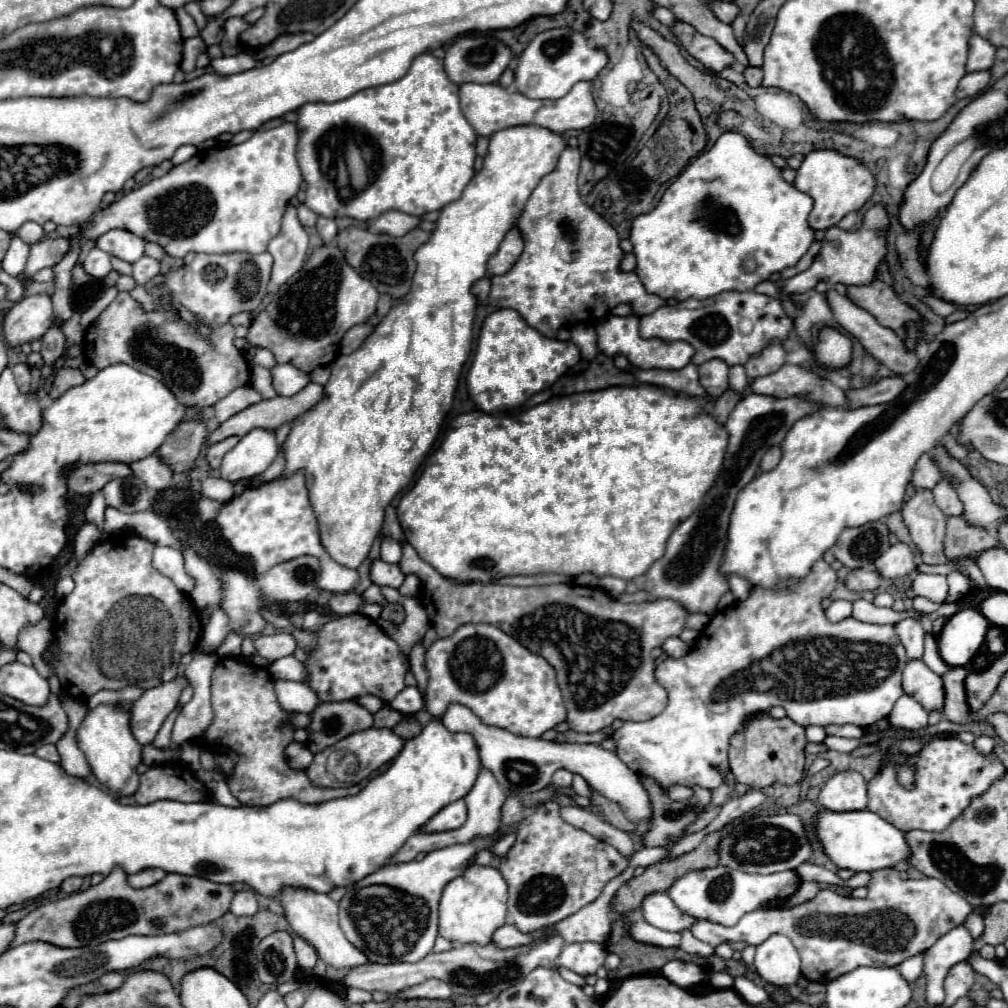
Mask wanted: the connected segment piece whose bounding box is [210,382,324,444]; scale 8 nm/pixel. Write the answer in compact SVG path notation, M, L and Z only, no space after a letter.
M310 382L302 392L298 392L296 396L290 396L290 398L284 398L284 396L276 396L272 400L262 400L238 414L234 414L230 420L226 420L224 424L220 424L212 434L210 434L210 444L216 444L228 436L246 436L246 432L254 430L254 428L264 428L264 430L278 430L282 424L288 424L288 422L294 422L298 416L302 416L304 412L308 412L310 408L314 408L320 400L324 398L324 386L320 384L314 384Z

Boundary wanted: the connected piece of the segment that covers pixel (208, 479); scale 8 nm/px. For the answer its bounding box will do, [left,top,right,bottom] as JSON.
[190,466,234,502]

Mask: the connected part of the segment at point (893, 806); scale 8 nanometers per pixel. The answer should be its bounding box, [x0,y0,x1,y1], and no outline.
[868,738,1006,830]

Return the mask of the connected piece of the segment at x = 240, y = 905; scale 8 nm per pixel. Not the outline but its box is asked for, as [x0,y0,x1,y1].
[230,890,258,916]

